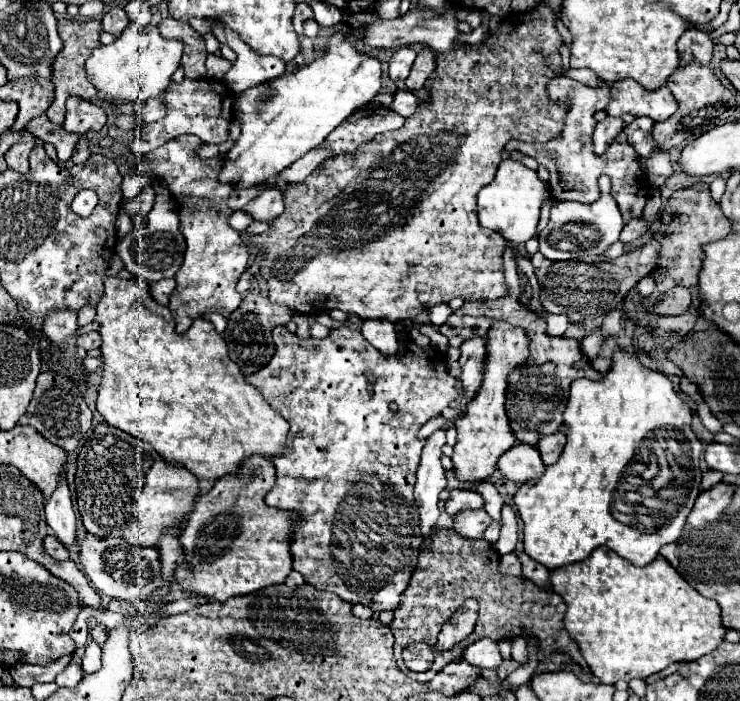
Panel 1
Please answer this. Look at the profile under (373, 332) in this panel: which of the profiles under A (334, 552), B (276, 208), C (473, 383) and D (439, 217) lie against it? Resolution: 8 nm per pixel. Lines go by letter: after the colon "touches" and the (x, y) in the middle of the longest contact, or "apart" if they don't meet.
A: touches (377, 349)
B: apart
C: apart
D: touches (381, 319)

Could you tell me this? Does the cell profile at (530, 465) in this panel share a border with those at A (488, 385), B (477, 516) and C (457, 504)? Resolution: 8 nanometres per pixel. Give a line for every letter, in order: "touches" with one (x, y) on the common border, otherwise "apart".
A: touches (503, 453)
B: apart
C: apart

